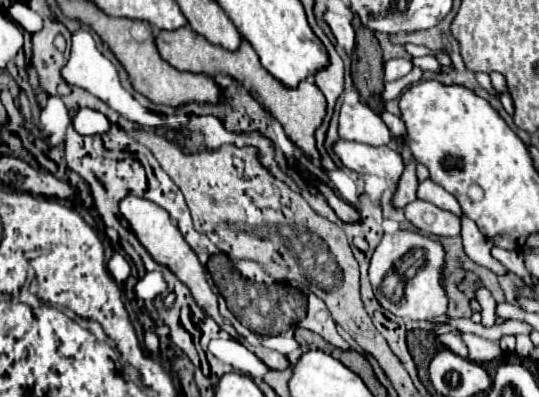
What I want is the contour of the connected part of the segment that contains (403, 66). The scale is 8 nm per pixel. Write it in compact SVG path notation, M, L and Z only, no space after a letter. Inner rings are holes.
M393 58L385 62L385 80L399 80L403 76L407 76L413 70L413 62L411 58Z

